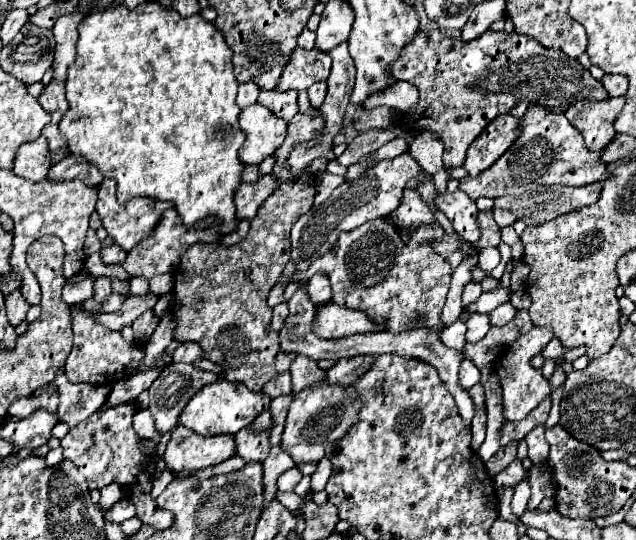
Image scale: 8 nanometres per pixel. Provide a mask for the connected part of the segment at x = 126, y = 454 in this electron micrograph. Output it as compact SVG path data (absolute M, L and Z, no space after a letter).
M134 403L98 409L88 417L87 422L79 423L68 433L68 437L62 439L64 459L70 459L80 473L86 475L90 489L102 489L110 483L120 483L134 489L138 483L138 473L148 471L150 457L140 451L140 437L132 427L132 413L136 413L136 409L138 407Z

